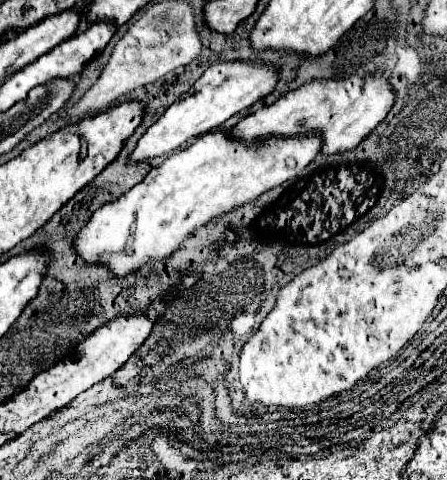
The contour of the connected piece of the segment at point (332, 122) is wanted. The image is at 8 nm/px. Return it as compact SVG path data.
M350 76L350 78L320 78L290 90L272 106L266 106L234 126L234 136L252 142L268 134L306 134L320 132L324 136L324 154L336 154L358 146L390 112L394 104L394 86L384 76Z

